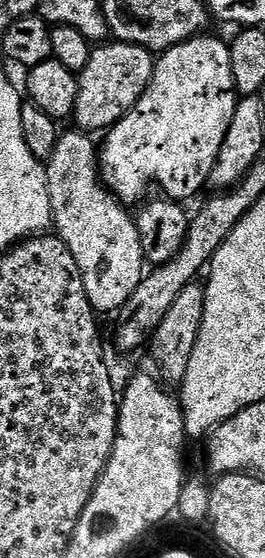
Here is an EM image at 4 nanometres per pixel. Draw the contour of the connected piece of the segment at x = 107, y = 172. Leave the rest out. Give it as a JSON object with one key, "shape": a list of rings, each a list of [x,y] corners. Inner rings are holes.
{"shape":[[[197,36],[163,51],[156,58],[156,71],[138,104],[134,104],[124,119],[103,135],[104,146],[102,142],[98,150],[100,177],[121,202],[143,203],[149,197],[148,189],[152,185],[161,186],[164,189],[161,191],[173,200],[192,198],[200,189],[208,186],[208,177],[218,160],[222,140],[226,140],[238,101],[229,43],[208,37]]]}

